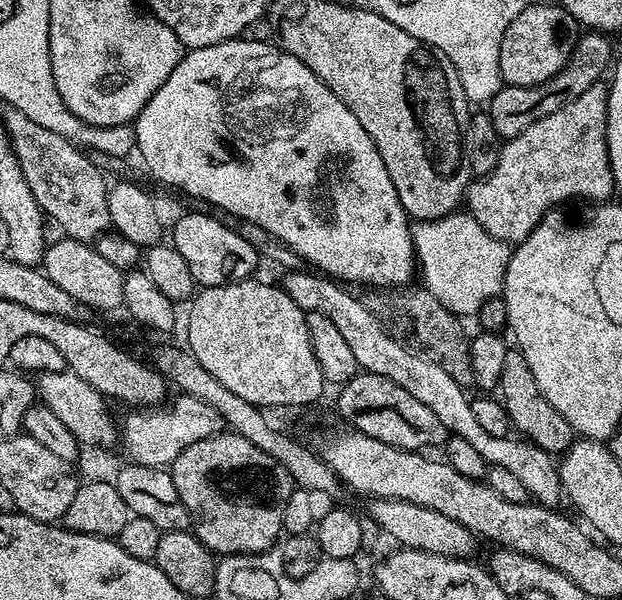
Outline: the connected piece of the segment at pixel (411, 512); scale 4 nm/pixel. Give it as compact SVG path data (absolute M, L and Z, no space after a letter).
M370 499L370 515L374 523L386 535L395 539L399 548L411 547L424 553L436 553L449 559L470 559L480 546L479 540L460 521L436 513L436 509L424 509L424 505L412 505L412 501L399 499Z

